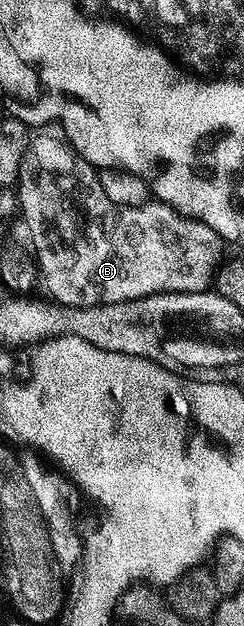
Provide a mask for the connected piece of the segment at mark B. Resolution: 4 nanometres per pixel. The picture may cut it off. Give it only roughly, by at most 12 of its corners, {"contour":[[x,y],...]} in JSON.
{"contour":[[61,135],[16,185],[49,299],[205,292],[224,241],[161,202],[116,206]]}

